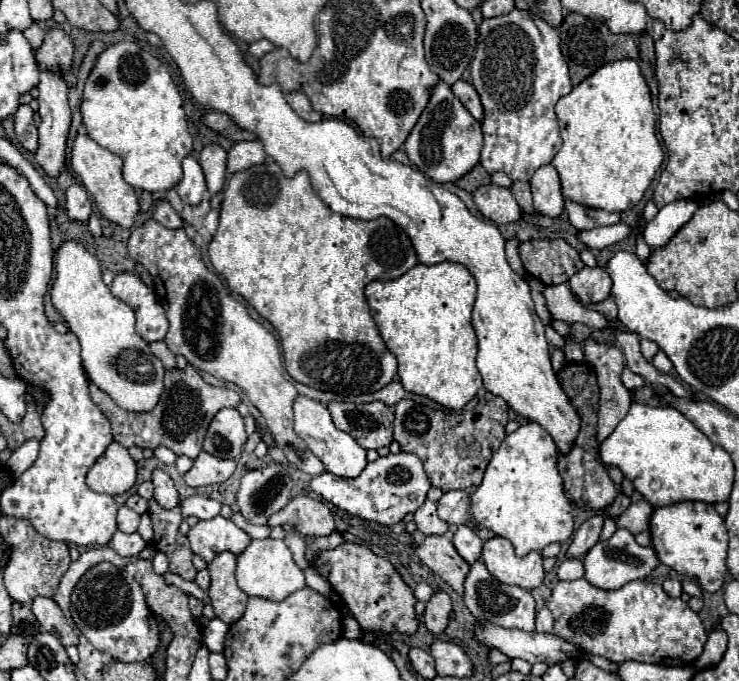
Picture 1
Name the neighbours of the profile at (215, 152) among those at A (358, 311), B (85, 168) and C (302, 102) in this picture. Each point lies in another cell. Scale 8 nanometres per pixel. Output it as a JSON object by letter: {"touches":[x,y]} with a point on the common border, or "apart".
{"A":{"touches":[225,183]},"B":"apart","C":"apart"}

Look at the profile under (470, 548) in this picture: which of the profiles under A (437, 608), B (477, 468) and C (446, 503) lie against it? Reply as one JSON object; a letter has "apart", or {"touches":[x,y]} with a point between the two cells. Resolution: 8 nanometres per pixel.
{"A":"apart","B":"apart","C":{"touches":[461,524]}}

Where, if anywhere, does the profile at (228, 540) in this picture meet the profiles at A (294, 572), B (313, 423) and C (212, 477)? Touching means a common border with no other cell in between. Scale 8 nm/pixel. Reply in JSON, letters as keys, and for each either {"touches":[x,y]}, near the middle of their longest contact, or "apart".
{"A":{"touches":[244,548]},"B":"apart","C":"apart"}

